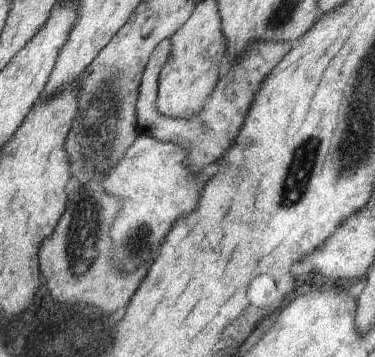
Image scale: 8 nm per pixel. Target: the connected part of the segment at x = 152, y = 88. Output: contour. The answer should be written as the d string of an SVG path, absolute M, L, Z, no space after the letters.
M172 38L166 39L161 43L161 49L157 49L157 53L153 53L149 60L140 87L137 117L142 135L152 135L158 140L178 143L188 151L190 168L202 174L201 169L205 169L209 163L219 162L231 149L264 81L295 45L296 43L291 42L257 41L253 43L250 50L218 81L205 109L190 120L178 120L164 116L157 105L160 77L172 54Z

